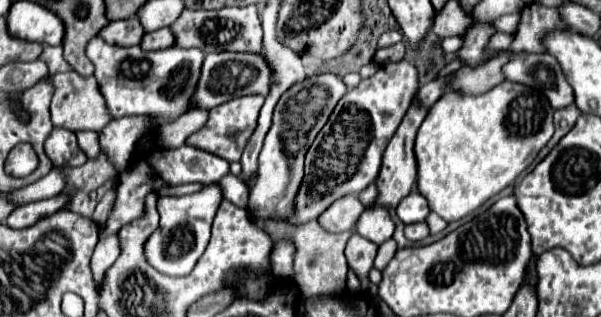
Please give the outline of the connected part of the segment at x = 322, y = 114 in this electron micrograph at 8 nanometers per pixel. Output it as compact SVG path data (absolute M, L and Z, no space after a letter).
M318 74L310 76L298 84L294 84L274 108L272 128L266 134L264 148L260 152L258 176L256 182L250 186L248 210L260 218L292 218L294 216L294 198L298 196L302 178L304 178L304 156L314 142L316 134L326 124L332 108L342 98L348 88L344 82L334 74Z

